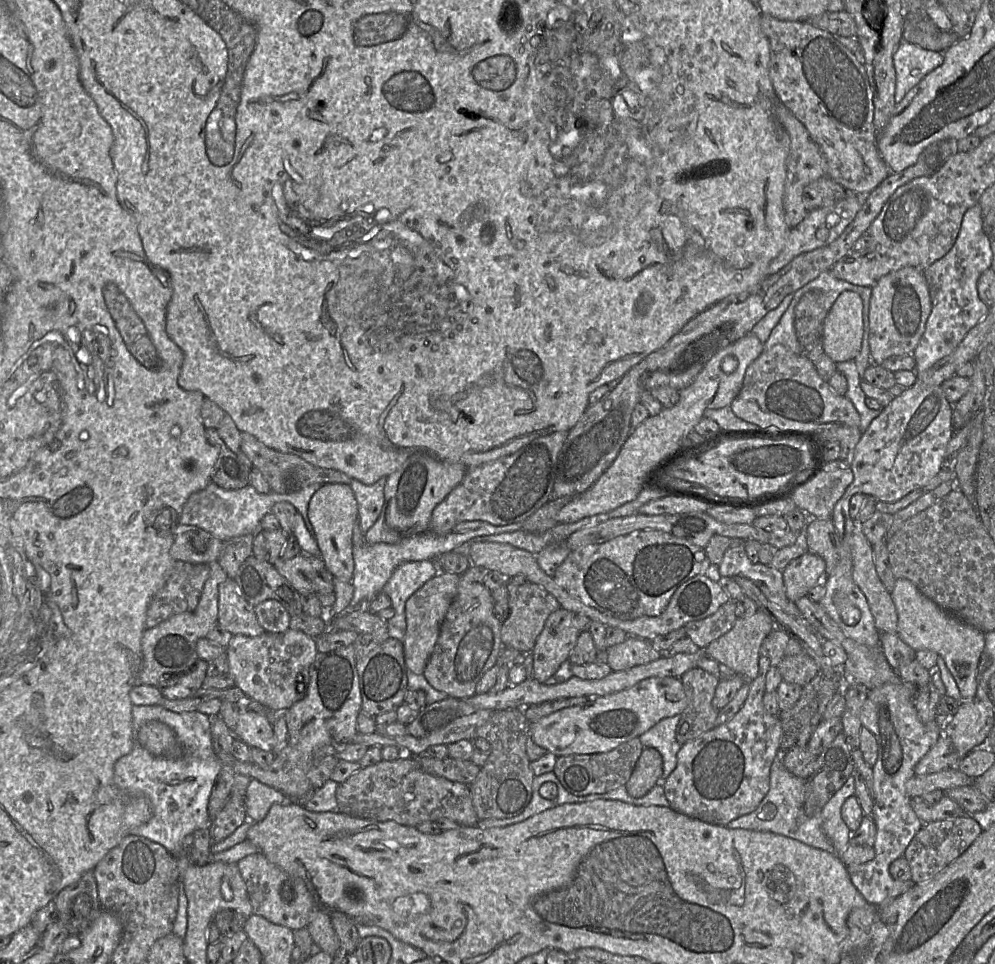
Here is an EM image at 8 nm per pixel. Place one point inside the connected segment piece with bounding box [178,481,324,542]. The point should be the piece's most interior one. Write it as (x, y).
(225, 514)

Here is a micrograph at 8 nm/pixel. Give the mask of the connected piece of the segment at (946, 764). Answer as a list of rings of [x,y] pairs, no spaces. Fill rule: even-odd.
[[[942,734],[915,765],[914,774],[920,776],[940,772],[948,768],[956,768],[961,759],[951,740]]]

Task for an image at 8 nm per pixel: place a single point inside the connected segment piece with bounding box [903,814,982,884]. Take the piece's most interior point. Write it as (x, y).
(937, 844)

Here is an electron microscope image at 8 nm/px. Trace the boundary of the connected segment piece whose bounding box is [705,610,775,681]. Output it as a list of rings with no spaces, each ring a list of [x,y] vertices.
[[[758,610],[751,616],[739,617],[731,630],[712,641],[705,648],[705,655],[728,666],[745,681],[752,681],[758,675],[759,657],[763,640],[774,629],[775,625],[772,619],[763,611]]]

